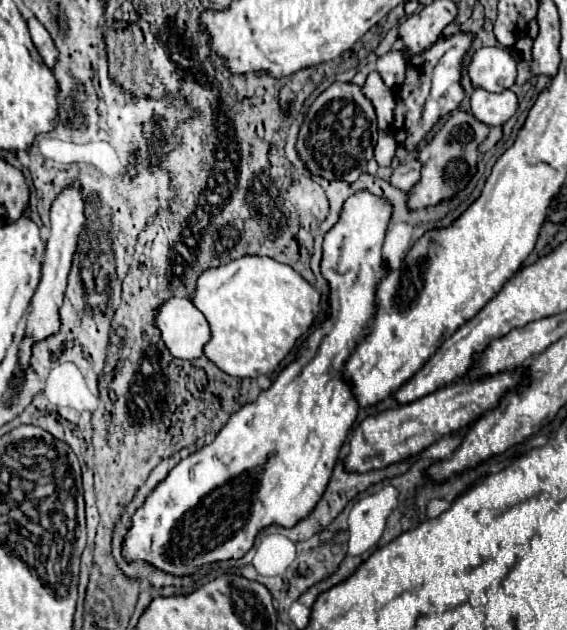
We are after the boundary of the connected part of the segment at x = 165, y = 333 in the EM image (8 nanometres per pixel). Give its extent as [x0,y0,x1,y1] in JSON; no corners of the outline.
[154,298,210,360]

